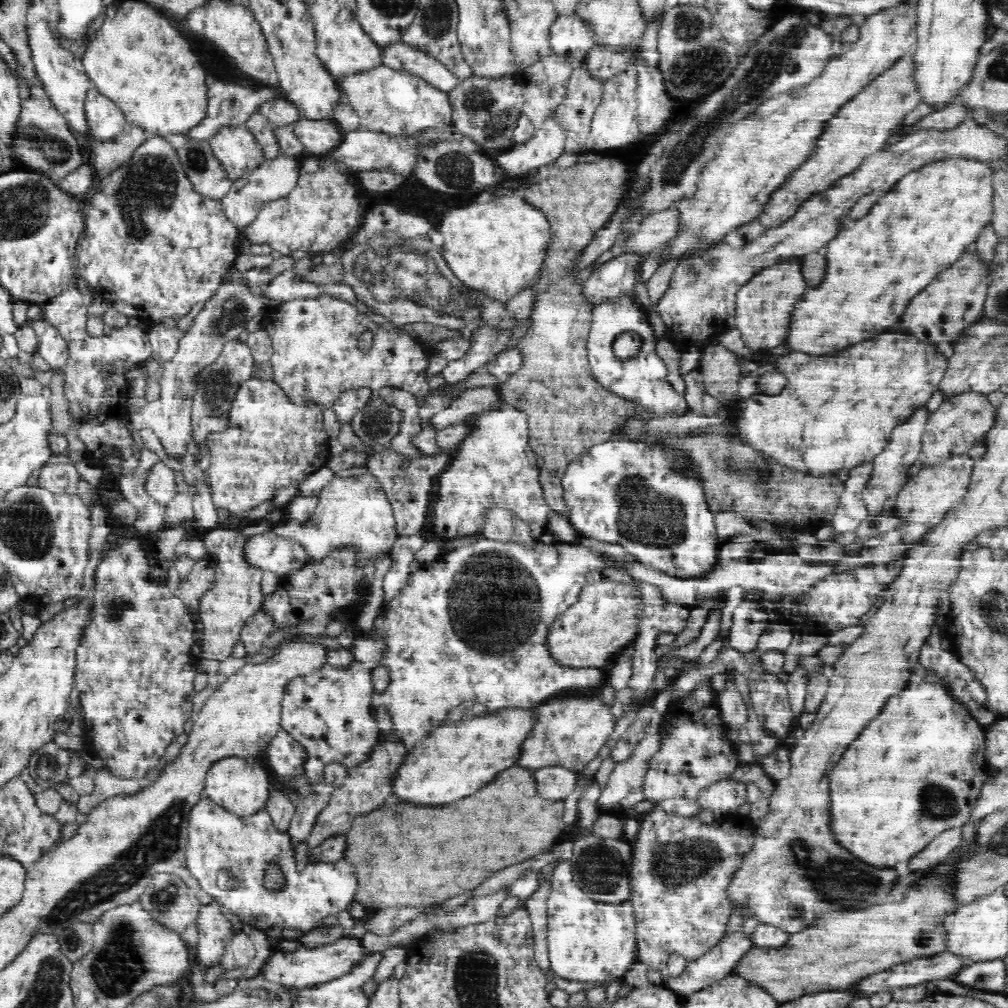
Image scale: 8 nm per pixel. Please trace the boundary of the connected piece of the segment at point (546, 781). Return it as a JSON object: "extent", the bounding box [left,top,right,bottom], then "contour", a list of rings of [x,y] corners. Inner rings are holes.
{"extent":[536,766,578,800],"contour":[[[548,766],[536,770],[540,794],[552,800],[562,800],[575,789],[578,772],[565,766]]]}

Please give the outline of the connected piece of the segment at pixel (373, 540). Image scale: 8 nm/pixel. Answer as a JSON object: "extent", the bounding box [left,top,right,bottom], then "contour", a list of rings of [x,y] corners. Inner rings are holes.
{"extent":[271,474,400,563],"contour":[[[372,474],[334,477],[317,496],[316,510],[306,523],[284,519],[271,530],[302,545],[309,562],[319,563],[334,551],[350,549],[354,558],[370,559],[376,554],[390,553],[400,534],[381,482]]]}

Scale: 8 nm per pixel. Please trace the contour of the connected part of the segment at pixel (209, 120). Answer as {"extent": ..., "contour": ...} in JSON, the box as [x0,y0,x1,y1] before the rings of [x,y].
{"extent":[184,82,284,141],"contour":[[[215,82],[206,90],[206,116],[188,132],[184,132],[189,139],[194,141],[209,141],[221,128],[242,126],[256,113],[256,106],[270,99],[283,98],[284,94],[270,87],[259,87],[258,89],[244,87],[224,82]]]}

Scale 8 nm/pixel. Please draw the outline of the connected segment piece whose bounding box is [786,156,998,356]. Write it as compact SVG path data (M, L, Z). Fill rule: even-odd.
M942 156L936 161L930 161L921 165L918 169L912 170L909 174L902 176L893 188L884 194L876 202L876 206L869 209L868 214L862 218L846 224L838 237L832 240L826 246L828 252L828 278L822 284L822 288L808 292L808 300L804 300L804 304L800 304L800 312L796 312L796 324L792 324L792 336L788 336L787 342L792 344L794 350L802 350L802 352L812 352L812 354L824 354L824 352L836 352L836 348L844 348L848 344L860 342L860 340L868 340L874 334L880 332L890 332L888 328L896 324L896 320L900 318L900 312L904 312L904 304L909 304L908 300L912 300L912 296L916 296L925 286L928 286L943 270L950 268L961 256L966 252L966 248L970 244L976 243L982 232L992 223L994 213L994 200L996 194L996 174L988 161L980 160L979 157L970 156Z

